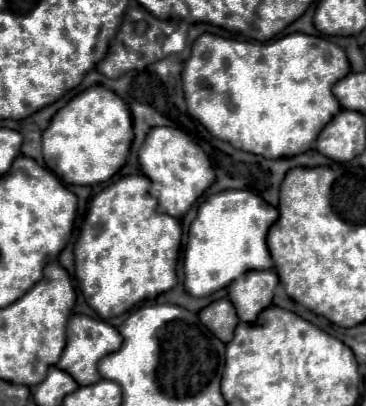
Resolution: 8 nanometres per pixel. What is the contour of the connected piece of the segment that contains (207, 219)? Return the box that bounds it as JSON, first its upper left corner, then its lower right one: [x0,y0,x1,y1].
[184,190,278,296]

